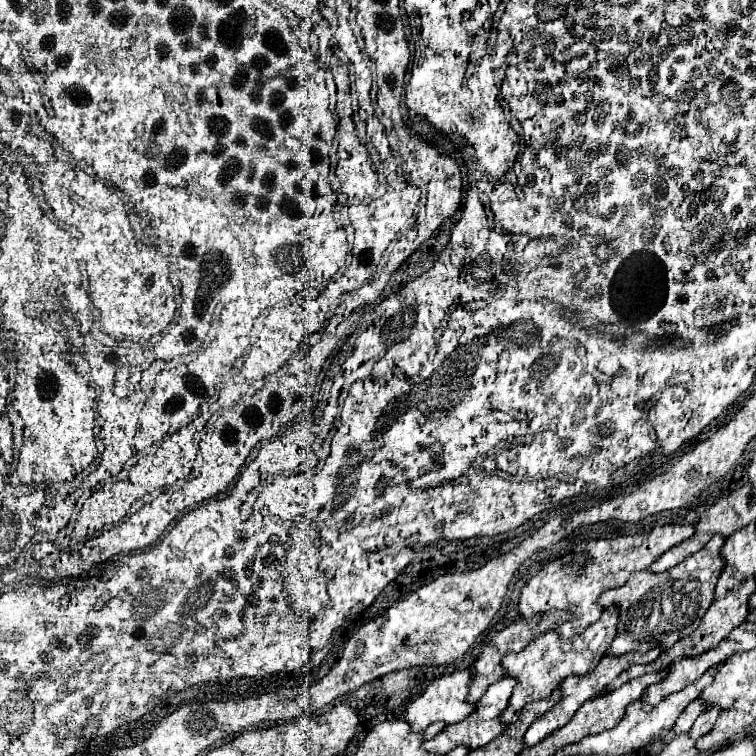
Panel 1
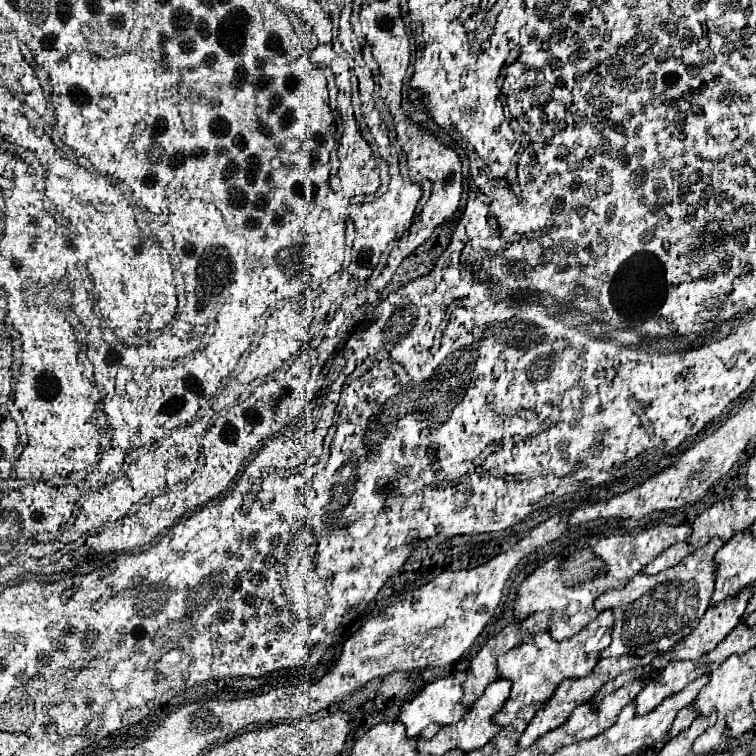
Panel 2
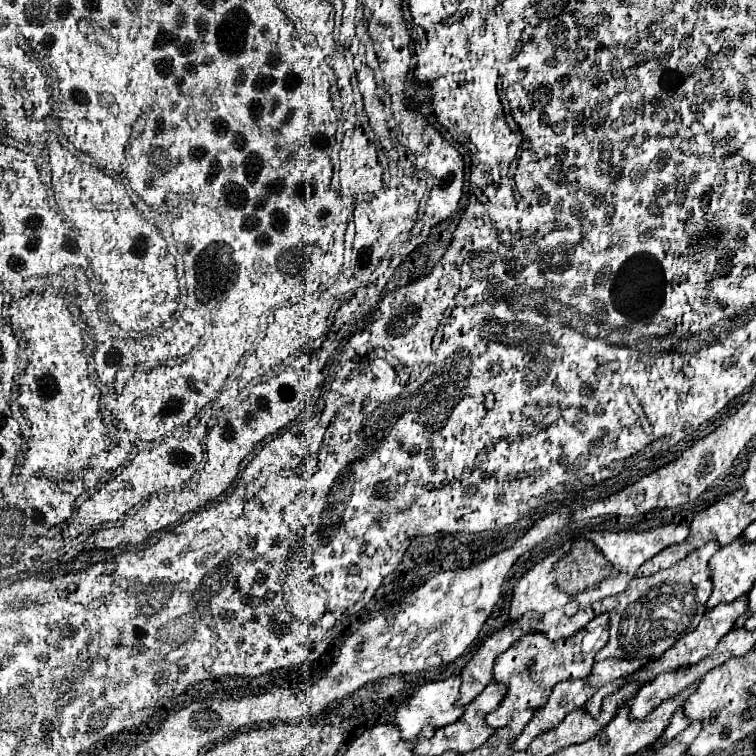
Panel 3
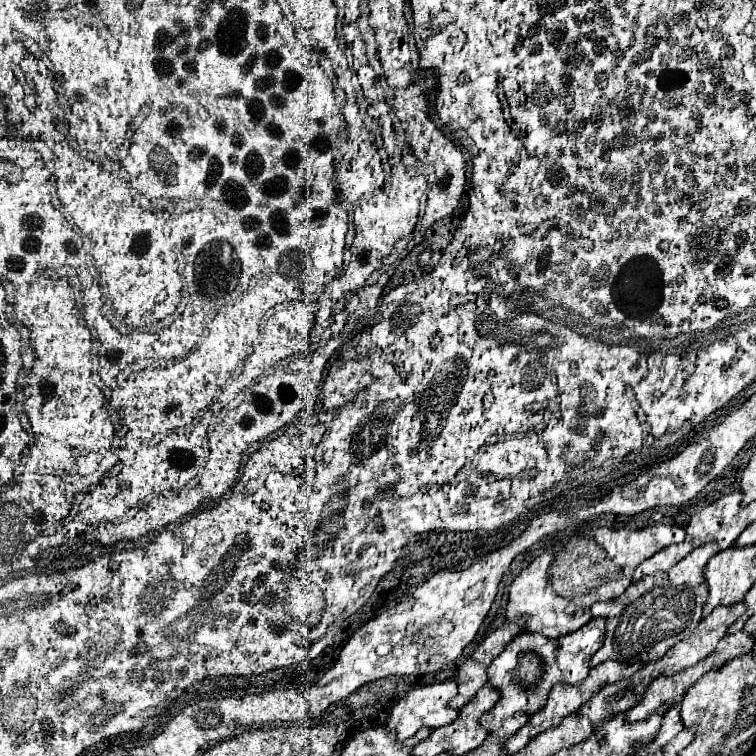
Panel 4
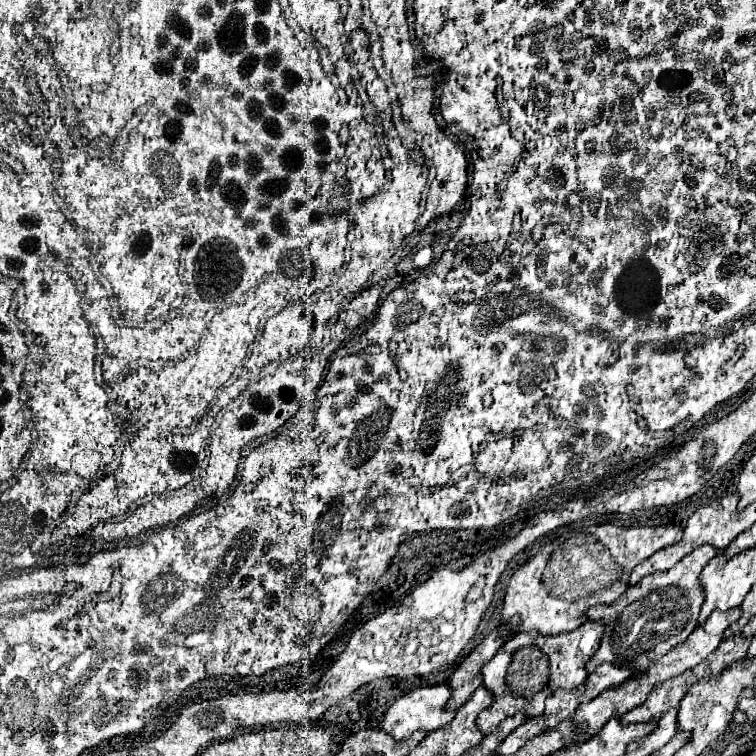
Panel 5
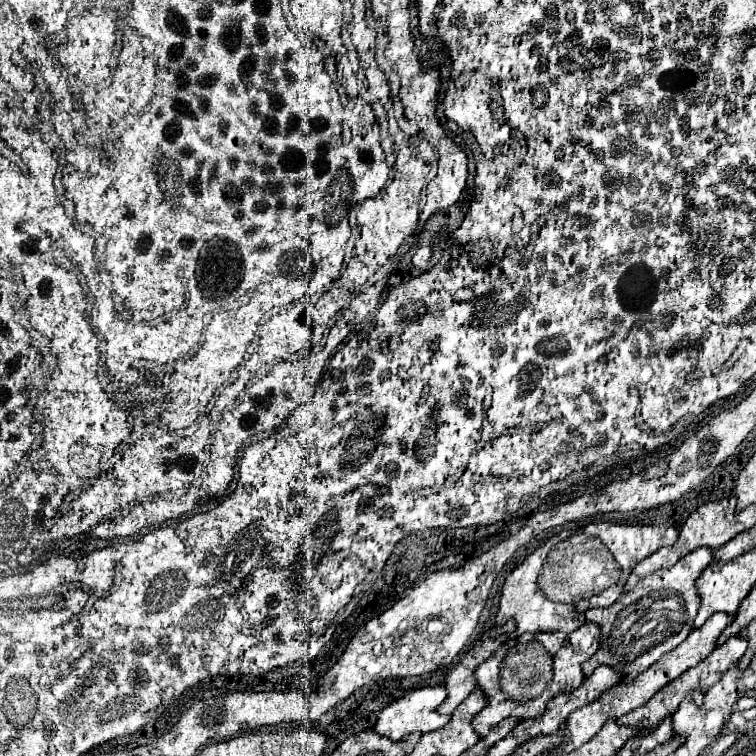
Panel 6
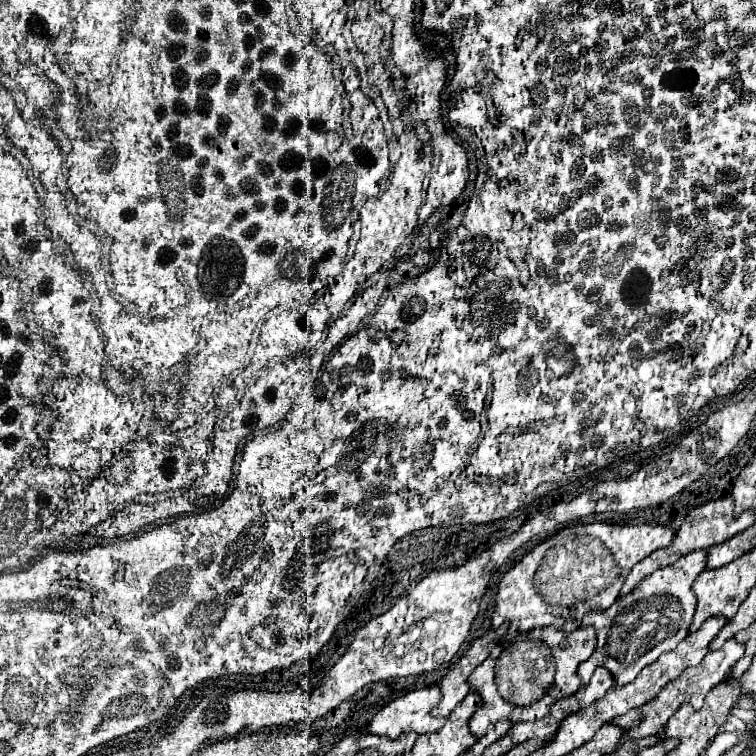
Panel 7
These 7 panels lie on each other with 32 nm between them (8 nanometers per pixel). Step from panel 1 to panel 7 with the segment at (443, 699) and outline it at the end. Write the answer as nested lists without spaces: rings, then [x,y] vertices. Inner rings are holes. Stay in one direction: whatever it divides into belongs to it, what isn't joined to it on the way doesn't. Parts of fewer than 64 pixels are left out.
[[[438,684],[410,690],[408,694],[404,694],[404,696],[400,696],[400,698],[392,700],[390,704],[386,704],[386,706],[372,718],[372,722],[368,724],[368,728],[366,728],[364,732],[388,736],[390,740],[396,740],[398,736],[408,734],[408,732],[418,732],[418,734],[436,732],[436,730],[440,730],[440,728],[444,726],[444,722],[448,720],[448,718],[436,718],[436,716],[430,714],[430,710],[440,704],[440,700],[442,700],[442,692],[440,692]]]

